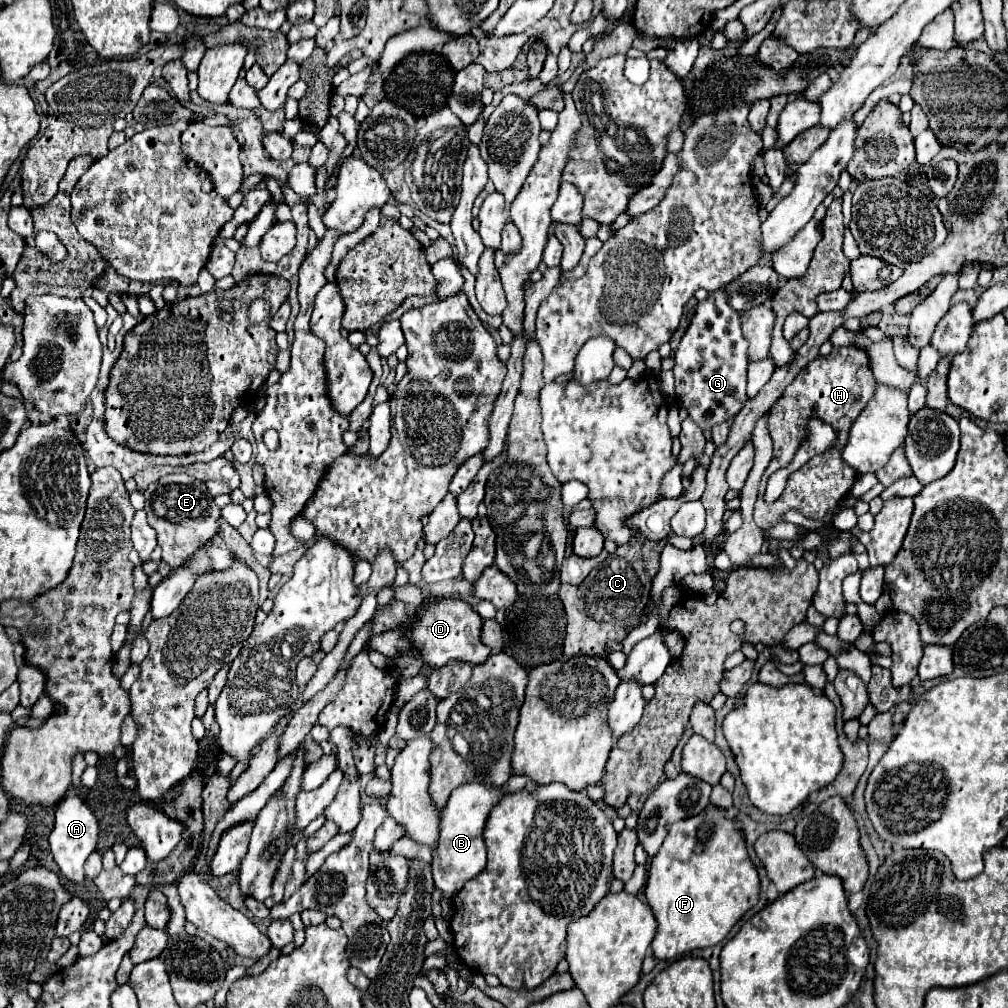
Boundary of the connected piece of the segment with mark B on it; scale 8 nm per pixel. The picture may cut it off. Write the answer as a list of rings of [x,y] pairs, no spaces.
[[[469,782],[453,790],[445,810],[441,812],[439,844],[433,852],[433,880],[445,898],[453,898],[467,880],[475,878],[487,864],[487,850],[483,842],[483,828],[487,816],[503,796],[501,788],[483,786],[483,782]]]

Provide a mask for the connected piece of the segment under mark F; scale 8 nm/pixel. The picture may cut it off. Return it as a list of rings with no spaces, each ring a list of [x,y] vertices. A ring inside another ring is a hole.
[[[711,806],[697,816],[679,820],[671,826],[657,856],[651,858],[643,894],[657,920],[657,934],[651,942],[653,958],[675,960],[691,950],[719,944],[735,926],[735,922],[757,904],[759,876],[753,862],[747,856],[745,840],[741,832],[735,828],[735,822],[725,818],[725,812],[721,808]]]

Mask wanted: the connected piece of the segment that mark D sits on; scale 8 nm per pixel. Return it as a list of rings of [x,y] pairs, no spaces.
[[[439,598],[431,602],[427,610],[423,610],[419,618],[411,624],[409,636],[415,642],[415,650],[419,652],[423,662],[431,668],[445,666],[449,660],[459,660],[475,666],[483,664],[491,656],[491,650],[483,646],[483,642],[479,642],[479,622],[483,622],[481,616],[467,602]]]

